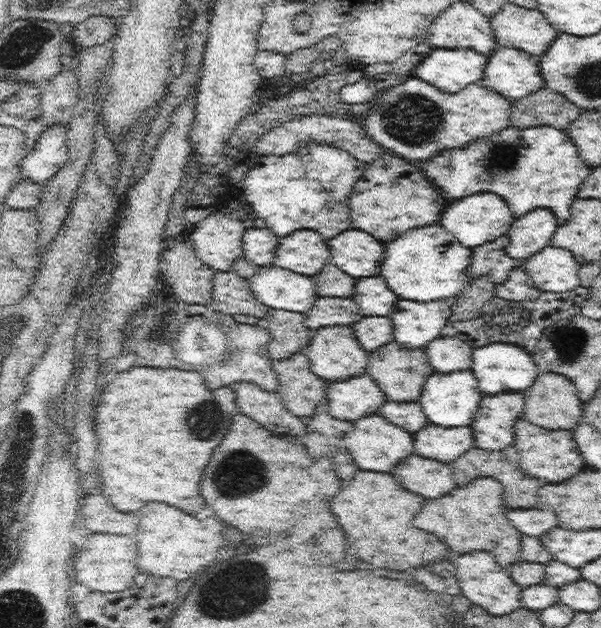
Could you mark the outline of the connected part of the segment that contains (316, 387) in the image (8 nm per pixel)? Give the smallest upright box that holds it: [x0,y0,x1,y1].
[274,352,330,420]

